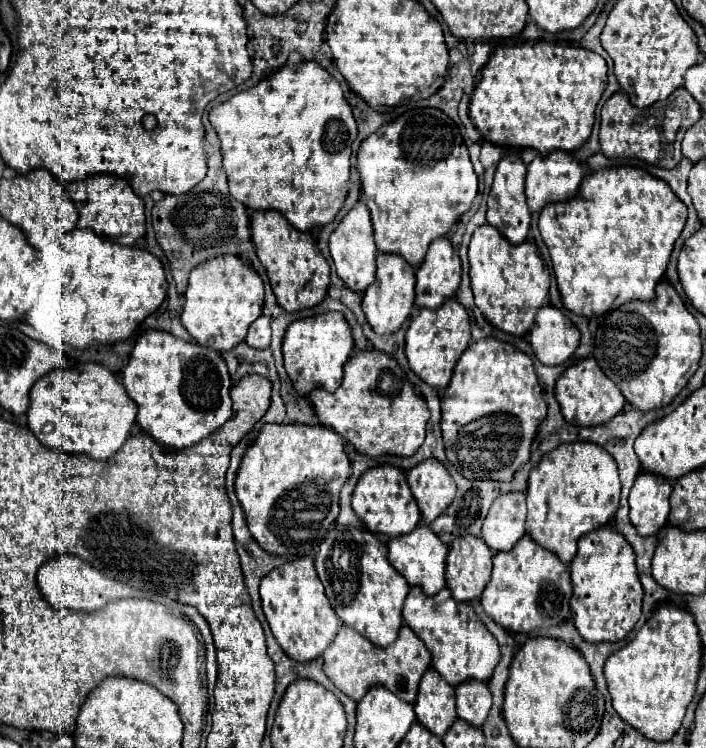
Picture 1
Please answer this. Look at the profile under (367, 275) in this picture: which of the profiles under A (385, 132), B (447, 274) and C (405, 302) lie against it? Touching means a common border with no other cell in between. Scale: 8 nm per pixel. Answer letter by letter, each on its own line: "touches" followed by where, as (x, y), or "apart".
A: touches (371, 222)
B: apart
C: touches (375, 274)

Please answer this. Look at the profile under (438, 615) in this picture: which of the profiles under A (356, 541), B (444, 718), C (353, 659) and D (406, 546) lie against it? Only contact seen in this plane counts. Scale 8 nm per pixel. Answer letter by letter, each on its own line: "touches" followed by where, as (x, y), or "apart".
A: touches (403, 605)
B: touches (442, 677)
C: touches (422, 641)
D: touches (425, 593)

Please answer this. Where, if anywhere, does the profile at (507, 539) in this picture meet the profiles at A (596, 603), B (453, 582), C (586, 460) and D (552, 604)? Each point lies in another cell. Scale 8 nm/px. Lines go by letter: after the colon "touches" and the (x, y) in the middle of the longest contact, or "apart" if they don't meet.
A: apart
B: touches (487, 545)
C: touches (526, 513)
D: touches (512, 548)

